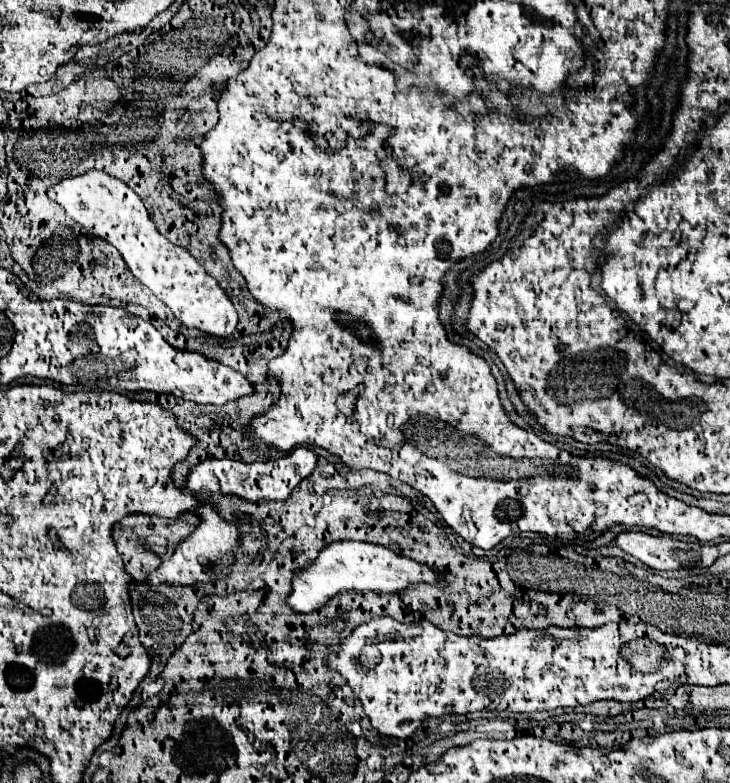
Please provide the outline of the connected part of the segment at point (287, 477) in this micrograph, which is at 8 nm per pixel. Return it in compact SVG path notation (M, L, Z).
M296 447L290 455L284 455L280 459L270 459L262 463L242 463L232 459L218 459L218 461L202 461L196 465L188 477L188 489L192 493L206 493L206 491L218 491L218 493L234 493L248 501L286 501L292 489L312 475L316 469L318 455L306 447Z

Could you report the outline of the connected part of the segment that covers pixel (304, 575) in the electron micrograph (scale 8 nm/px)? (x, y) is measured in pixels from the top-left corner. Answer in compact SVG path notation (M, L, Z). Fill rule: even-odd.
M338 541L324 547L318 559L310 567L294 575L294 589L286 601L294 611L310 613L314 609L320 609L330 597L338 593L346 593L346 591L396 593L406 589L408 585L422 583L422 581L444 587L444 583L438 581L438 577L440 573L432 571L430 567L406 559L402 555L396 555L390 549L384 549L382 545L360 543L360 541Z

